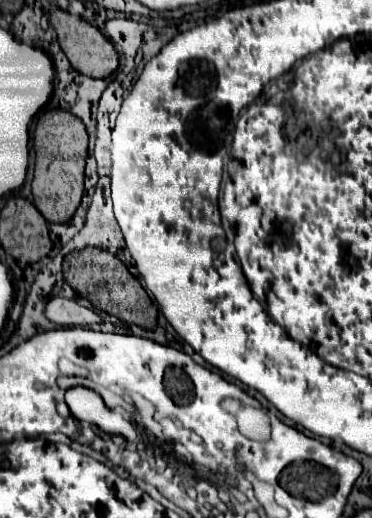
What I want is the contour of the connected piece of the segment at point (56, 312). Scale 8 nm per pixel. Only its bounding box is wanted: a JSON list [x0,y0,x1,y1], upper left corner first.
[47,298,103,326]

